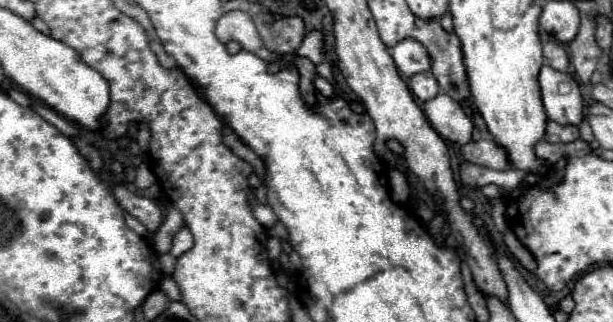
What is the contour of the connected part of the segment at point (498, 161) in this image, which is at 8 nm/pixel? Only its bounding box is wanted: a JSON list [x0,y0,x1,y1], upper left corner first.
[460,139,510,171]

